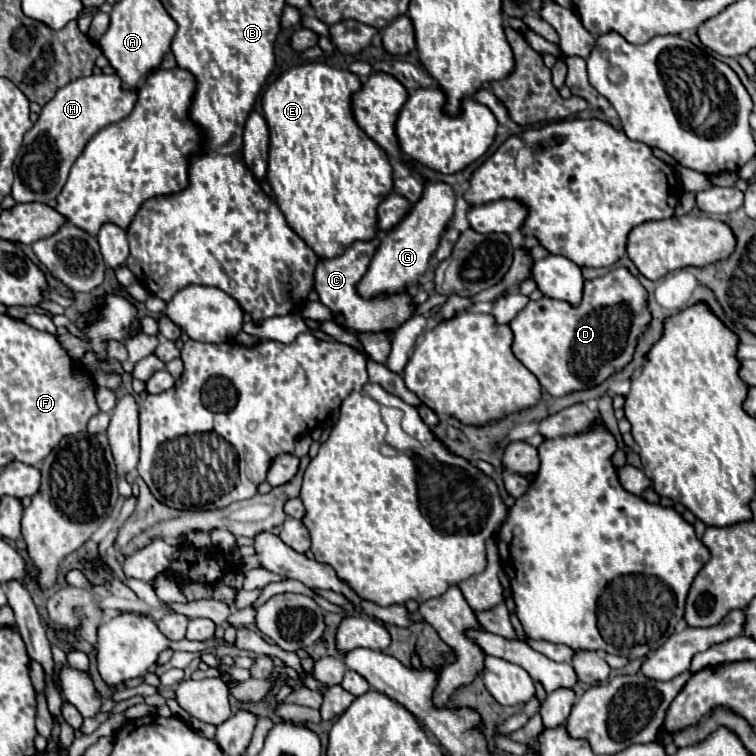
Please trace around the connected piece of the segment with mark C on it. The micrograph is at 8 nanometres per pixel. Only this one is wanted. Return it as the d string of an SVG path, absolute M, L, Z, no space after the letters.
M376 234L368 242L354 242L352 246L348 246L344 250L344 254L340 254L336 258L320 258L316 272L314 272L314 288L318 292L320 302L326 308L330 308L330 312L334 314L336 324L340 324L356 334L386 332L392 338L396 334L396 330L414 316L416 304L414 304L414 296L408 290L390 292L390 294L382 294L382 296L372 296L372 298L362 298L358 294L358 284L364 278L368 264L372 262L372 258L378 250L378 244L380 244L380 238Z

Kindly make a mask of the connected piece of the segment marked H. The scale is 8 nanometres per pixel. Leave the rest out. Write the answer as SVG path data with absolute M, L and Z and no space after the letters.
M92 74L78 78L56 92L42 108L36 124L26 132L14 162L12 198L16 202L48 202L58 196L68 180L70 168L82 154L86 142L104 126L126 118L138 100L136 90L126 90L116 74Z

